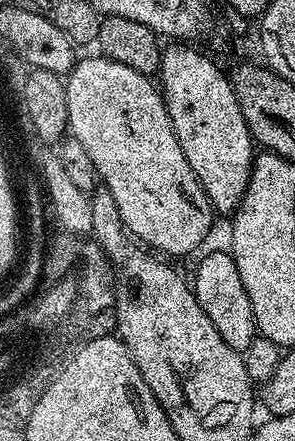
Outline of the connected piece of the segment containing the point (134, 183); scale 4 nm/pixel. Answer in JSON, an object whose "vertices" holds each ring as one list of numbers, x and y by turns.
{"vertices":[[97,56,98,58,86,58,83,60,75,61,73,70,70,71,68,77,64,82,64,93,66,95,66,103,68,104,68,130,69,133,76,140,80,140,80,144,84,144,85,150,88,152,92,164,96,168,101,185,108,192,112,192,112,200,116,200,116,208,122,217,122,224,126,227,127,231,135,239,138,238,147,247,153,248,155,251,166,254,190,254,206,237,210,234,210,225,213,224,214,218,216,219,216,211,210,205,208,196,204,192,204,188,200,184,200,180,192,172,192,168,188,164,188,160,184,160,184,152,178,143,176,132,172,128,172,120,168,116,168,108,166,107,166,99,162,97,162,91,157,85,154,86,150,83,151,79,147,75,134,71,128,68,125,64,114,62,112,59,105,56]]}

